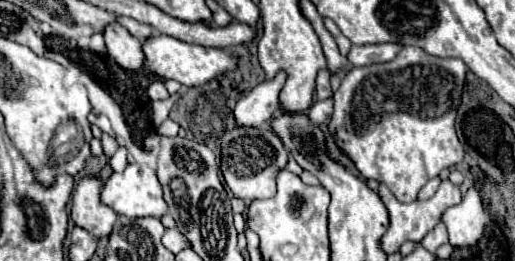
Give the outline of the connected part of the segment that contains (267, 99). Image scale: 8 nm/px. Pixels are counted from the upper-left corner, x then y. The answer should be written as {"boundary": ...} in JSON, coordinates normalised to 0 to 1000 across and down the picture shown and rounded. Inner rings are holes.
{"boundary":[[[544,276],[532,307],[513,307],[489,352],[482,352],[470,383],[462,383],[454,414],[458,483],[501,490],[513,467],[524,467],[532,429],[540,421],[540,352],[551,307],[555,307],[555,284]]]}

